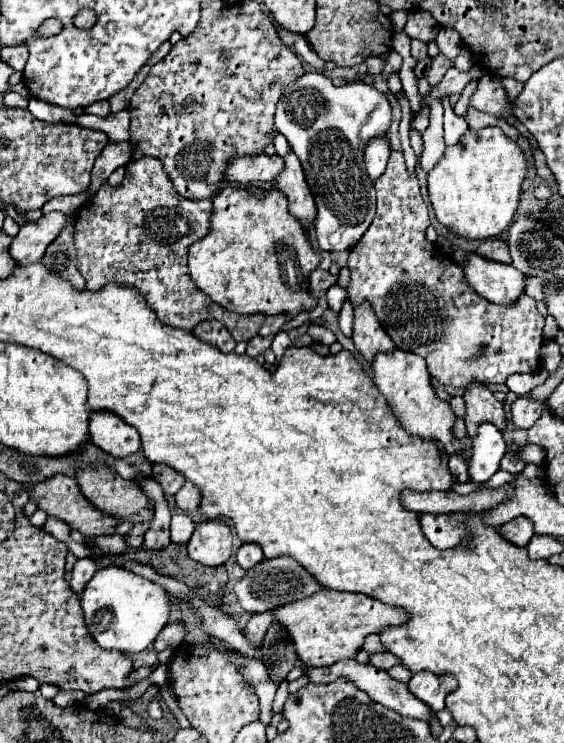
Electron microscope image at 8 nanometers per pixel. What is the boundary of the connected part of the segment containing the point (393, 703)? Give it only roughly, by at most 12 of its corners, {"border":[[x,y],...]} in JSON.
{"border":[[354,660],[304,668],[310,682],[350,678],[374,702],[432,724],[432,710],[388,672]]}

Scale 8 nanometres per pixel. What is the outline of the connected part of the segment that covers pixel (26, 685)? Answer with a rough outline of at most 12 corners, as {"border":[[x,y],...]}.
{"border":[[20,678],[10,682],[12,690],[36,692],[40,684],[34,678]]}

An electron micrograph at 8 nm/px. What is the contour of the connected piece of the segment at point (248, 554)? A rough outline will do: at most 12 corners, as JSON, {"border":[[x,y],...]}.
{"border":[[242,544],[236,562],[252,570],[262,560],[258,544]]}

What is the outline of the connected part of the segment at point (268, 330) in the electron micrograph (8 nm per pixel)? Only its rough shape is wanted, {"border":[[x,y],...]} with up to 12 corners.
{"border":[[288,314],[268,316],[260,336],[276,334],[290,320]]}

